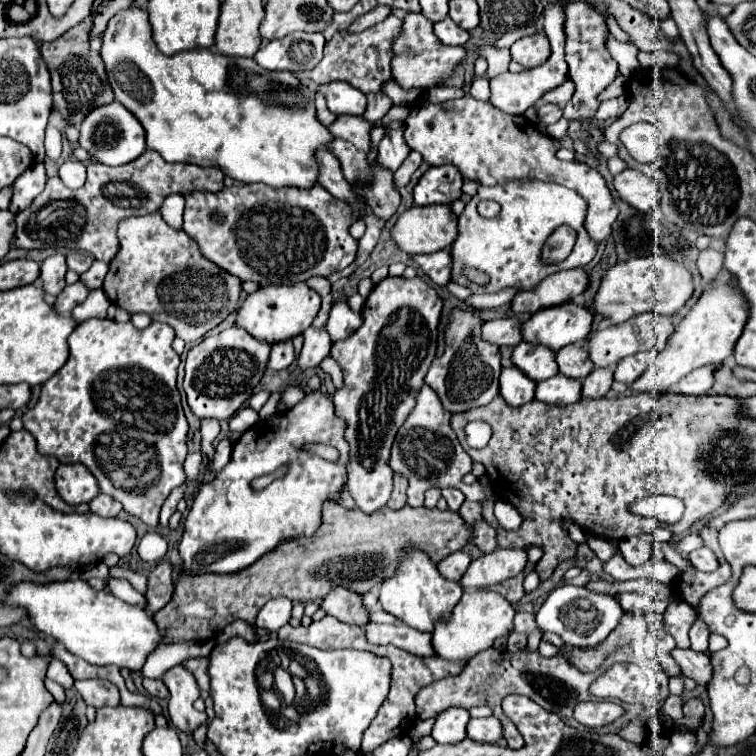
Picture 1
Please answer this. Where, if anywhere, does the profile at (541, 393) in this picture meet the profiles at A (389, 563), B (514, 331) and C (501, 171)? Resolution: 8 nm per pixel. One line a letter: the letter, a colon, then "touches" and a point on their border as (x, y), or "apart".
A: apart
B: apart
C: apart

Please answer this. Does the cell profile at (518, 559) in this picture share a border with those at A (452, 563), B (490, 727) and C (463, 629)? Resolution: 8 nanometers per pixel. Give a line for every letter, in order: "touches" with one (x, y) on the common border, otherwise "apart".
A: touches (465, 571)
B: apart
C: touches (476, 589)

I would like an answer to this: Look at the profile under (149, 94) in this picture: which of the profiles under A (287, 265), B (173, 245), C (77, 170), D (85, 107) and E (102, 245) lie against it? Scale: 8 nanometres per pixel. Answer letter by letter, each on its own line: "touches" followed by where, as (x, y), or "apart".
A: touches (279, 187)
B: apart
C: apart
D: touches (107, 74)
E: touches (185, 162)

